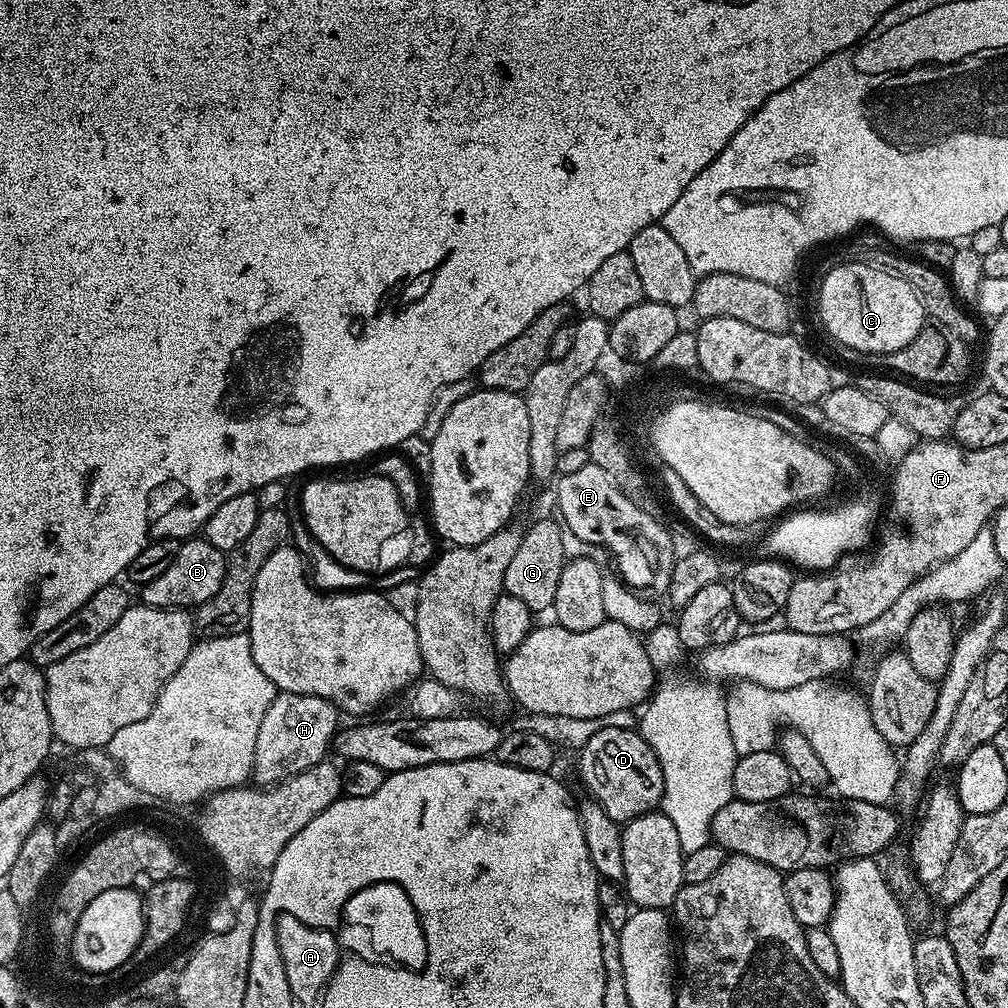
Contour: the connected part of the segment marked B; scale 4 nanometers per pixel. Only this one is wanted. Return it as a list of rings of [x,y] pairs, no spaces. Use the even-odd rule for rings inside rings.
[[[188,538],[183,541],[174,554],[174,562],[154,582],[143,585],[139,589],[139,603],[149,604],[152,608],[183,608],[195,610],[205,604],[214,594],[218,594],[218,586],[222,586],[222,578],[226,578],[228,557],[218,546],[210,546],[203,538]]]

